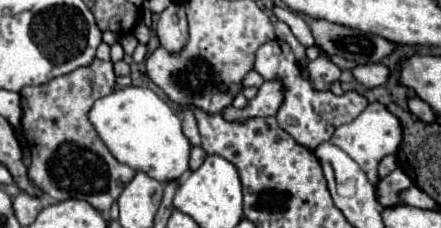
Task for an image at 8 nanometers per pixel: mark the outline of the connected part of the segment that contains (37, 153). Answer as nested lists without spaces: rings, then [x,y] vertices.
[[[94,60],[90,66],[54,78],[42,86],[22,88],[22,134],[32,156],[28,176],[50,198],[50,202],[76,198],[88,202],[98,212],[104,212],[110,210],[112,202],[136,174],[130,166],[120,164],[110,154],[88,120],[90,106],[98,98],[112,94],[114,86],[116,74],[112,62]]]

